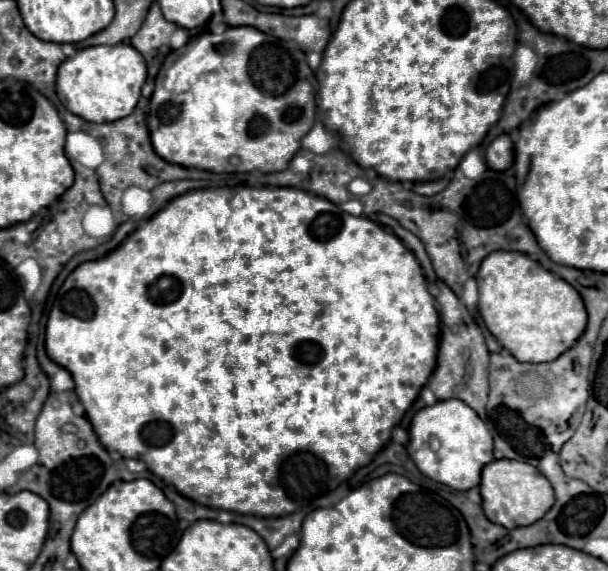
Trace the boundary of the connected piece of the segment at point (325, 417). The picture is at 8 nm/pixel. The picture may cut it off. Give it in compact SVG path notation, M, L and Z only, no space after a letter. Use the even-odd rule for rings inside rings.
M238 185L235 187L217 187L201 189L201 191L190 191L185 195L175 197L167 203L165 209L157 211L145 225L135 229L115 251L107 253L105 257L99 257L95 261L85 261L79 267L75 267L65 283L59 289L59 306L54 306L50 311L45 329L45 349L51 361L67 369L75 381L75 395L85 407L85 415L91 421L101 445L105 449L117 451L123 459L141 459L149 471L153 471L157 477L161 477L165 483L173 485L181 495L207 505L215 509L235 511L235 513L249 513L257 517L283 517L297 511L303 503L311 503L319 497L331 495L333 489L337 489L339 481L345 481L353 475L355 469L367 465L373 455L391 439L393 427L401 421L405 409L415 401L421 387L427 383L427 377L431 375L431 369L435 367L435 353L439 345L439 313L435 309L435 299L427 289L427 281L421 273L421 267L415 259L415 255L391 233L385 233L377 223L373 223L367 217L353 217L339 209L339 205L323 199L313 197L301 189L293 187L272 187L262 186L261 188Z

